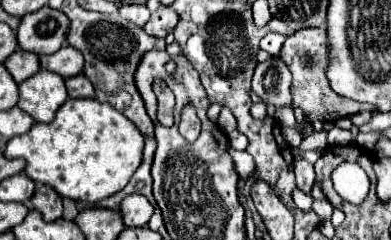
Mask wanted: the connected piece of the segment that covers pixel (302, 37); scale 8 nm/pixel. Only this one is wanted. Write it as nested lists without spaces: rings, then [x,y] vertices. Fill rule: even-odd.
[[[302,28],[296,30],[292,36],[286,38],[282,50],[280,50],[280,58],[288,64],[290,72],[292,72],[292,86],[290,86],[290,94],[292,94],[292,106],[300,106],[308,118],[308,124],[302,130],[302,136],[312,134],[312,122],[314,120],[322,120],[322,122],[334,122],[342,116],[352,116],[356,112],[368,110],[374,112],[374,106],[368,104],[360,104],[360,102],[352,102],[348,98],[342,98],[340,94],[334,94],[330,90],[330,84],[326,80],[326,64],[328,64],[328,48],[326,48],[326,28]]]

